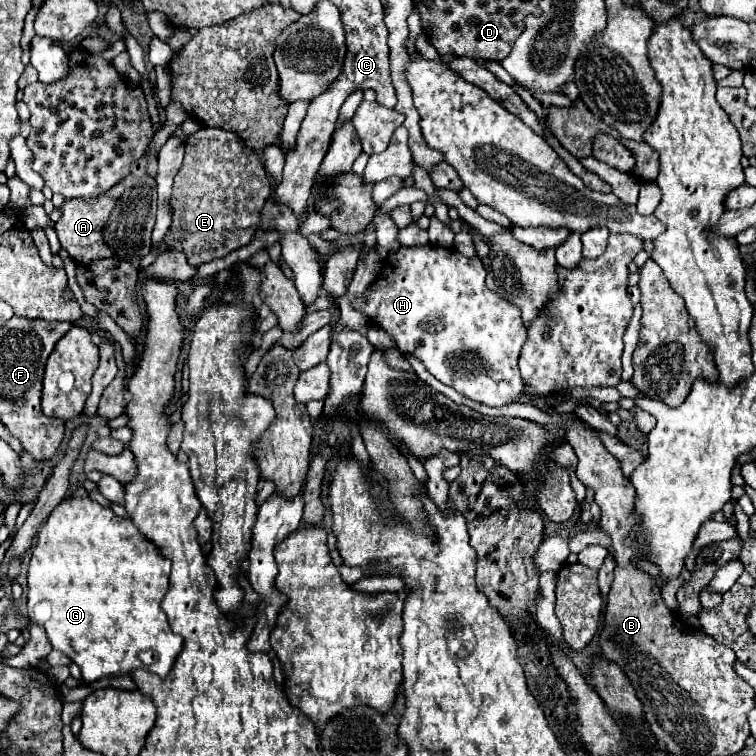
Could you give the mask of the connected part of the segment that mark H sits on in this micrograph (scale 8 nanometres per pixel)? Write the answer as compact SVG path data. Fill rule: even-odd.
M434 244L424 246L400 246L386 258L376 282L352 300L352 308L364 313L376 326L386 330L400 354L418 358L424 368L442 384L454 388L474 402L488 406L504 406L514 402L524 388L524 380L518 372L520 346L526 340L526 328L520 318L520 310L510 302L504 302L496 292L490 292L486 282L486 270L480 258L466 258L456 248L444 248Z

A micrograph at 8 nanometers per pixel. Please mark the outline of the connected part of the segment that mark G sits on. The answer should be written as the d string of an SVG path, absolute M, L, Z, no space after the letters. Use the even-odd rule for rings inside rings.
M66 496L44 522L38 542L32 550L27 571L27 613L32 624L40 624L52 648L66 654L82 670L82 680L92 684L104 676L128 674L134 668L144 668L148 672L166 678L174 658L180 654L184 638L170 630L168 618L160 608L160 602L168 590L170 560L160 556L150 542L142 538L138 528L120 516L116 516L108 506L100 506L88 496ZM154 650L158 662L144 666L138 660L138 652Z

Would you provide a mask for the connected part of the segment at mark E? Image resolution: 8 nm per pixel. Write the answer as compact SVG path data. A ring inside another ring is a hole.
M200 128L188 138L184 164L174 178L170 198L174 216L172 230L168 232L170 248L184 252L190 266L224 258L254 238L260 226L260 212L270 194L264 164L254 150L246 148L232 132ZM180 220L184 220L184 224L180 224Z

